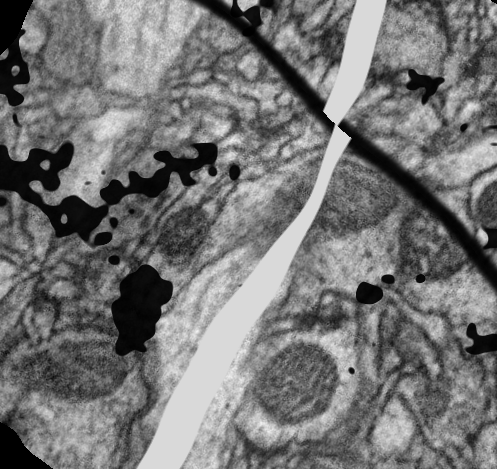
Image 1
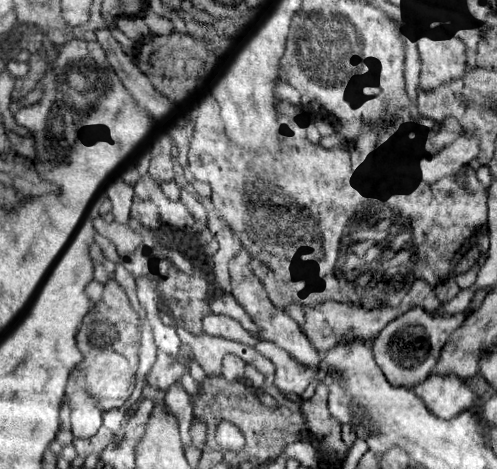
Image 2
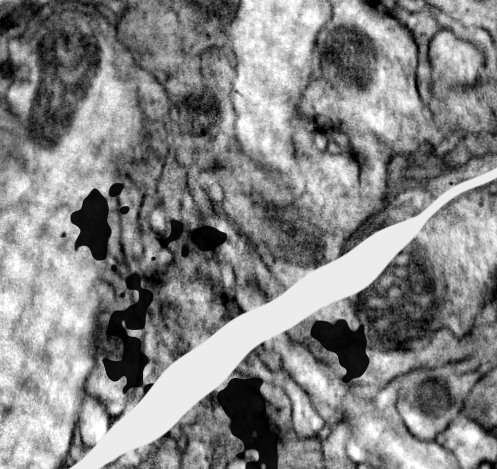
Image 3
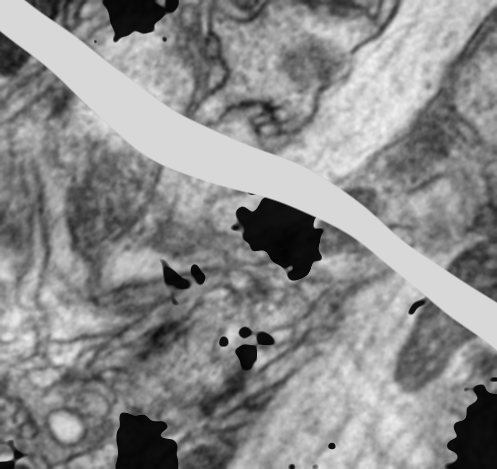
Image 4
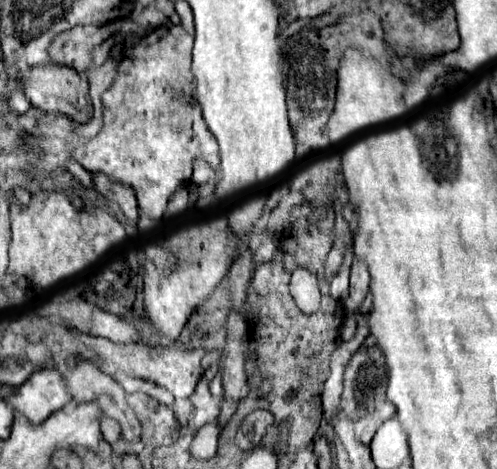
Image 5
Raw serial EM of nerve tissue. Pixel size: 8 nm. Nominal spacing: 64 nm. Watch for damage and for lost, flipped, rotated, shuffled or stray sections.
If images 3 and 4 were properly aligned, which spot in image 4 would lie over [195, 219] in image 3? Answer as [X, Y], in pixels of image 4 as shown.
[263, 300]

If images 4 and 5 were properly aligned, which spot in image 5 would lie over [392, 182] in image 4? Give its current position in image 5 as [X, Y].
[317, 119]

